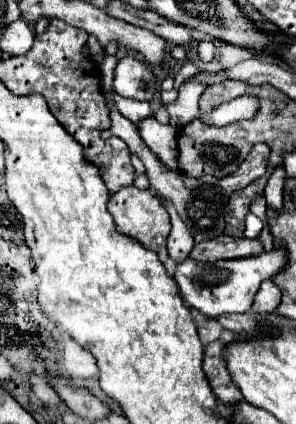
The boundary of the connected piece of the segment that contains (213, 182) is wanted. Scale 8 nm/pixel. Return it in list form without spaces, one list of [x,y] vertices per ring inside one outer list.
[[[103,91],[103,95],[105,95],[107,105],[109,105],[111,133],[117,135],[117,137],[121,137],[121,139],[127,143],[129,151],[135,153],[135,155],[143,161],[145,173],[147,173],[149,183],[151,183],[151,189],[157,193],[159,199],[165,199],[165,201],[171,201],[171,203],[173,203],[173,207],[177,209],[181,221],[189,227],[191,235],[195,237],[195,243],[207,241],[207,239],[213,239],[213,237],[221,235],[223,229],[225,229],[225,211],[227,211],[227,201],[229,201],[231,193],[237,191],[237,189],[243,189],[245,185],[253,183],[255,179],[259,179],[261,175],[267,173],[267,163],[269,163],[269,153],[271,153],[269,145],[257,143],[257,145],[251,149],[251,153],[247,155],[247,159],[241,163],[241,167],[239,167],[233,175],[229,175],[229,177],[223,177],[223,179],[217,179],[217,177],[213,177],[213,175],[205,175],[205,177],[201,177],[201,179],[185,177],[185,173],[179,173],[179,171],[175,171],[175,169],[169,169],[167,165],[161,165],[159,157],[157,157],[157,155],[145,145],[145,141],[141,139],[139,129],[137,129],[127,117],[123,117],[123,115],[117,111],[115,101],[113,101],[113,95],[107,93],[107,91]]]

